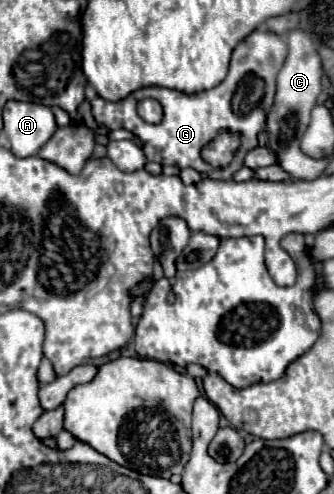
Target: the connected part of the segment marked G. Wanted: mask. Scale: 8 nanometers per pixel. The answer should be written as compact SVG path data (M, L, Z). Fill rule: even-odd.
M253 31L245 41L241 41L235 47L227 77L211 91L203 91L197 95L183 95L171 89L145 87L117 103L95 97L91 101L93 117L97 119L97 123L107 125L109 129L127 129L135 133L145 143L143 151L149 161L155 161L159 165L177 165L179 169L193 167L199 173L205 171L213 179L231 179L231 175L243 167L245 153L257 147L257 135L259 131L265 129L265 119L275 99L277 73L283 67L285 59L287 59L287 43L283 37L269 31ZM149 97L157 99L163 107L163 121L159 125L145 123L137 113L137 103ZM223 131L239 135L241 145L227 167L213 167L207 161L203 161L201 151L205 149L207 139L215 139Z

